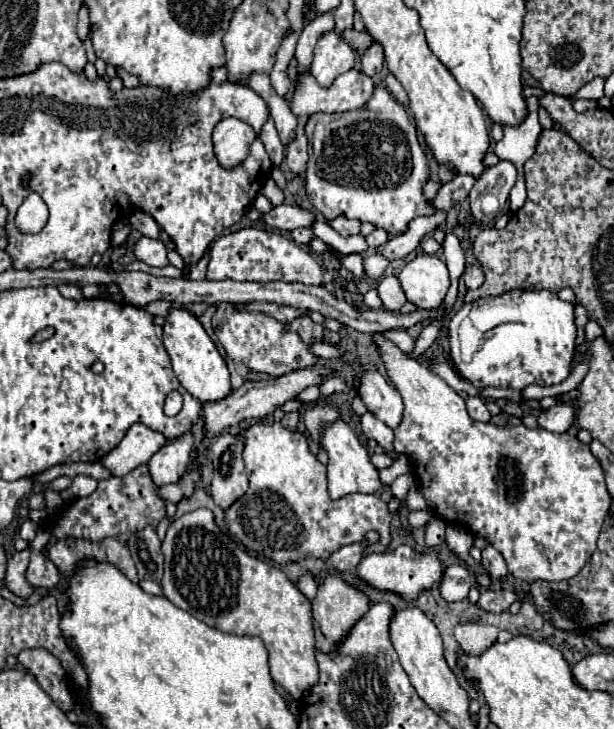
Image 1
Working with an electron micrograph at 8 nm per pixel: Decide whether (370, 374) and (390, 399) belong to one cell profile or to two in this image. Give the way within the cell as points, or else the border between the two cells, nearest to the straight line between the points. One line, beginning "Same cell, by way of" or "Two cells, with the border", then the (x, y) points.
Same cell, by way of (389, 397)

